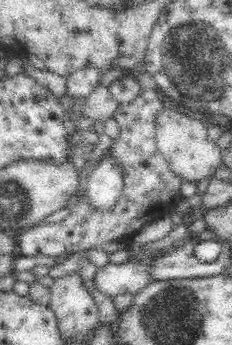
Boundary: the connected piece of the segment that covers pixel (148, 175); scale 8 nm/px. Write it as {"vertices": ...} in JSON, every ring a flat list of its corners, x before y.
{"vertices":[[143,88,130,103,117,108,114,117,120,123,120,138,112,143,109,152,120,161,124,173,125,188,118,200,102,212,93,210,92,203,79,201,73,205,64,220,58,223,36,224,16,236,16,244,22,256,60,256,78,253,86,249,100,249,108,242,128,242,136,231,158,219,185,200,183,181,172,171,166,159,157,150,154,117,162,104,158,90]]}

